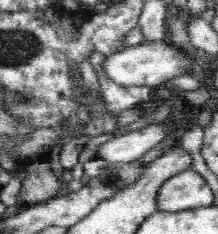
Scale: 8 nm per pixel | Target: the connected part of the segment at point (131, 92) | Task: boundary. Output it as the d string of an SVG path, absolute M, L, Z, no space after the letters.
M93 51L89 57L98 77L100 95L105 99L103 108L111 114L111 118L117 118L122 111L137 107L138 104L154 101L155 96L151 95L151 89L155 89L155 87L150 85L125 87L111 81L102 71L102 63L105 58L105 55L99 51Z

